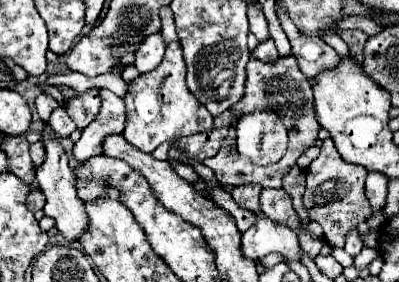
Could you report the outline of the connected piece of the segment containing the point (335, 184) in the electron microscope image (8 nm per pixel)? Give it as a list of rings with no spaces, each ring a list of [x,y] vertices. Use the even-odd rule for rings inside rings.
[[[330,138],[322,142],[318,158],[306,170],[306,192],[302,200],[310,214],[310,220],[318,222],[324,228],[324,238],[332,248],[344,248],[348,232],[372,214],[372,206],[368,206],[368,198],[364,194],[366,174],[368,170],[364,170],[362,166],[344,162]]]

